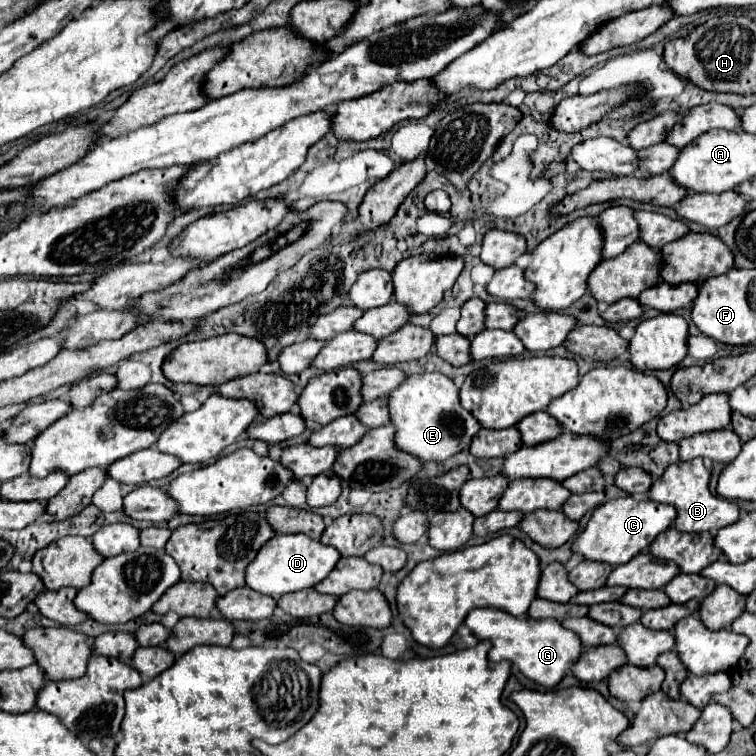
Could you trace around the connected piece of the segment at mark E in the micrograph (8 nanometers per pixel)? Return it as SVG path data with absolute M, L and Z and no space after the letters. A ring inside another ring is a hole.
M415 374L389 394L389 412L397 428L395 444L423 462L443 462L469 448L481 424L459 402L459 388L445 374Z

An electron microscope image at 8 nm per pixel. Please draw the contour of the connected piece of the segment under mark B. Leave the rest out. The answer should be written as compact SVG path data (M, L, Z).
M695 458L689 462L679 460L677 464L671 464L665 474L653 482L649 490L649 498L663 504L673 504L677 508L677 520L675 526L681 532L711 532L715 534L719 528L733 524L739 518L739 506L733 500L721 498L713 492L709 492L709 478L711 472L705 468L703 458Z

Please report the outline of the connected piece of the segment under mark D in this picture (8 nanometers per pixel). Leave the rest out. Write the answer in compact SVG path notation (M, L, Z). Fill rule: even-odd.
M279 534L273 540L269 540L253 564L247 568L247 586L255 588L261 594L279 598L287 592L303 590L303 588L313 588L319 584L339 562L341 554L333 546L325 546L319 540L313 540L305 534Z

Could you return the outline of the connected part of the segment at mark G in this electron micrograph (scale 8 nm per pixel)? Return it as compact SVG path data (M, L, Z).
M475 608L465 618L465 626L469 626L479 640L481 638L491 640L493 646L489 650L489 660L493 662L509 660L527 678L535 680L537 684L545 688L555 688L563 680L563 676L571 670L571 666L579 660L579 656L583 654L581 638L569 628L565 628L555 618L533 620L527 616L521 616L521 618L513 616L499 608Z

